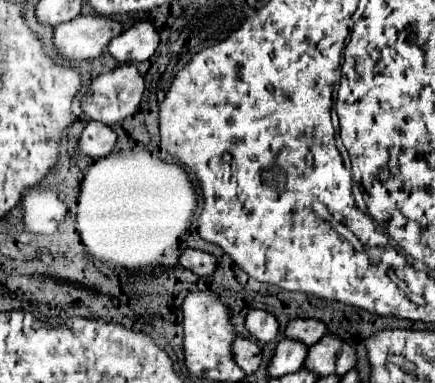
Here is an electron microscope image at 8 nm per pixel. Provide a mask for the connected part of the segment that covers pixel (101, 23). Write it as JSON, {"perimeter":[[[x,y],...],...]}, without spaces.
{"perimeter":[[[77,16],[71,22],[63,22],[53,30],[53,48],[59,58],[81,62],[95,60],[111,38],[121,34],[121,24],[105,16]]]}

